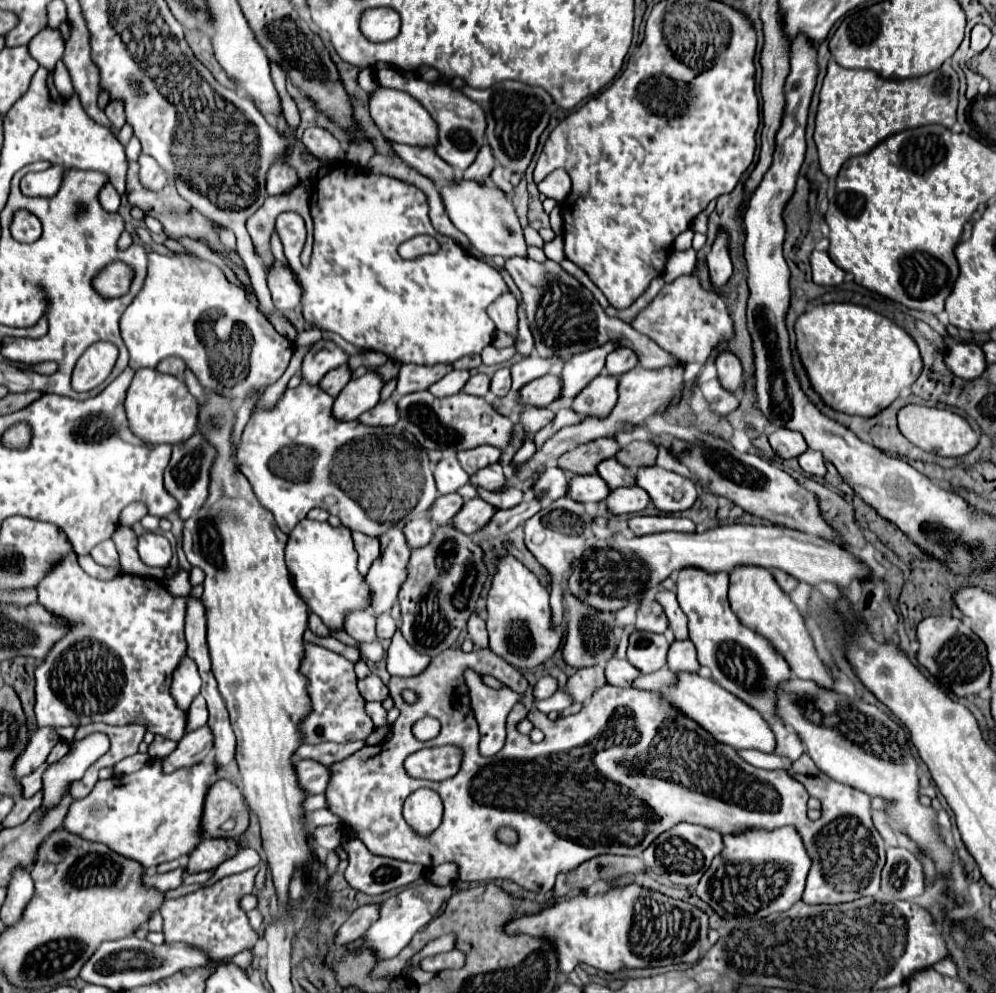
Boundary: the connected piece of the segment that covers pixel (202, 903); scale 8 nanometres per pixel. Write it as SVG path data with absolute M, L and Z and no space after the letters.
M252 867L242 873L228 875L208 889L200 889L196 893L164 901L160 907L160 913L164 917L164 943L180 941L194 945L212 959L226 959L240 953L242 949L252 949L258 941L258 933L250 927L246 913L238 909L238 901L242 895L252 893L256 873L258 867Z

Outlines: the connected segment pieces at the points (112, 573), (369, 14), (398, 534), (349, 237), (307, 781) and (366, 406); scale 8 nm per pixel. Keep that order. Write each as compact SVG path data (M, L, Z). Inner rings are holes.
M78 555L78 563L88 575L98 577L98 579L110 579L110 577L116 577L118 573L122 573L120 569L106 569L106 567L98 565L90 555Z
M386 7L368 9L360 19L362 19L360 21L362 35L372 43L384 43L394 35L398 35L400 25L398 25L398 13L394 13L394 9Z
M390 529L382 533L380 539L380 557L372 563L368 575L364 577L370 589L368 609L374 615L386 613L392 609L398 599L398 589L406 579L406 565L410 559L410 549L406 537L400 529Z
M338 163L316 183L310 213L314 219L310 265L304 267L300 259L288 259L304 287L304 317L308 323L342 335L362 351L380 351L398 363L454 363L464 355L480 353L492 343L496 327L486 307L508 287L496 269L478 261L454 239L440 235L432 227L428 201L420 189L386 175L368 175L348 163ZM416 235L434 237L440 243L440 251L412 261L400 259L396 251L398 243Z
M300 759L294 763L298 785L306 793L324 793L328 781L330 781L330 769L322 763L316 763L312 759Z
M366 373L360 379L350 379L334 399L332 415L338 421L356 421L364 411L370 411L380 401L384 381L376 373Z

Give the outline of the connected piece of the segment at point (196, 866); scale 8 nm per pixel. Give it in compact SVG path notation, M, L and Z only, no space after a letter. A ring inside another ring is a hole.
M202 839L188 855L188 861L184 865L186 873L200 873L200 871L212 871L222 861L234 857L238 853L238 843L234 839Z

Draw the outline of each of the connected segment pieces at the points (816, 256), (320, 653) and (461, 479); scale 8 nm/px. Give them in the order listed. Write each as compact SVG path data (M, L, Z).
M814 249L810 255L810 267L812 267L814 283L818 283L818 285L832 287L832 285L840 285L844 279L844 271L832 263L832 259L828 257L826 251Z
M304 641L304 657L300 673L308 679L308 695L310 695L310 711L300 721L304 743L316 745L324 741L334 741L334 743L362 741L374 731L374 723L364 713L364 699L356 687L354 665L348 659L320 645Z
M448 455L448 457L442 457L438 461L438 465L434 467L434 479L436 479L438 493L446 495L446 493L454 493L462 485L466 485L470 475L460 467L456 455Z

